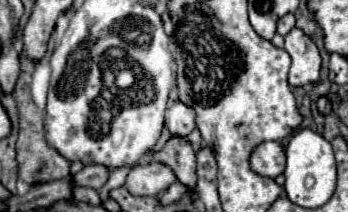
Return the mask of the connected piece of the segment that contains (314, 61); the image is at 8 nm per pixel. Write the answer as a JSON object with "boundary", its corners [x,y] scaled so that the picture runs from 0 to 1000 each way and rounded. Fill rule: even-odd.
{"boundary":[[[839,137],[822,175],[822,250],[839,269],[839,316],[828,354],[828,392],[839,410],[897,401],[920,373],[920,241],[902,193],[862,137]]]}

